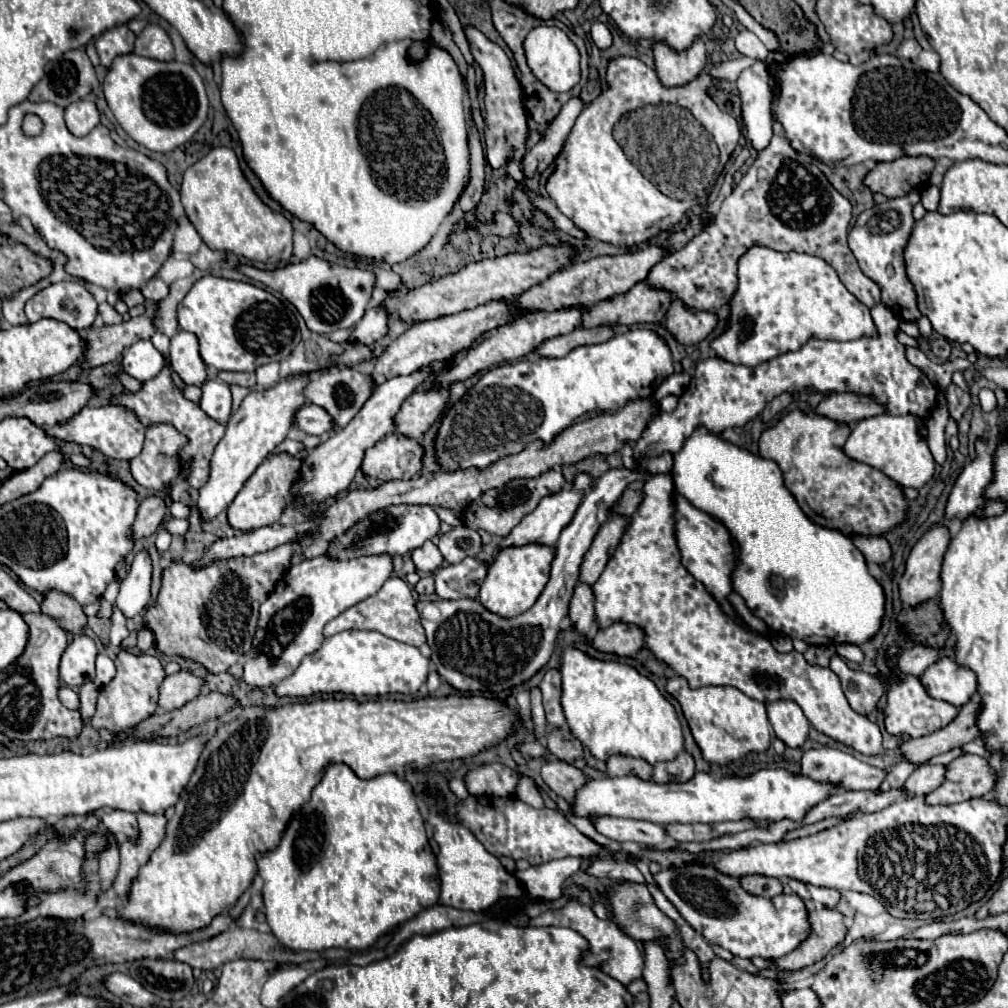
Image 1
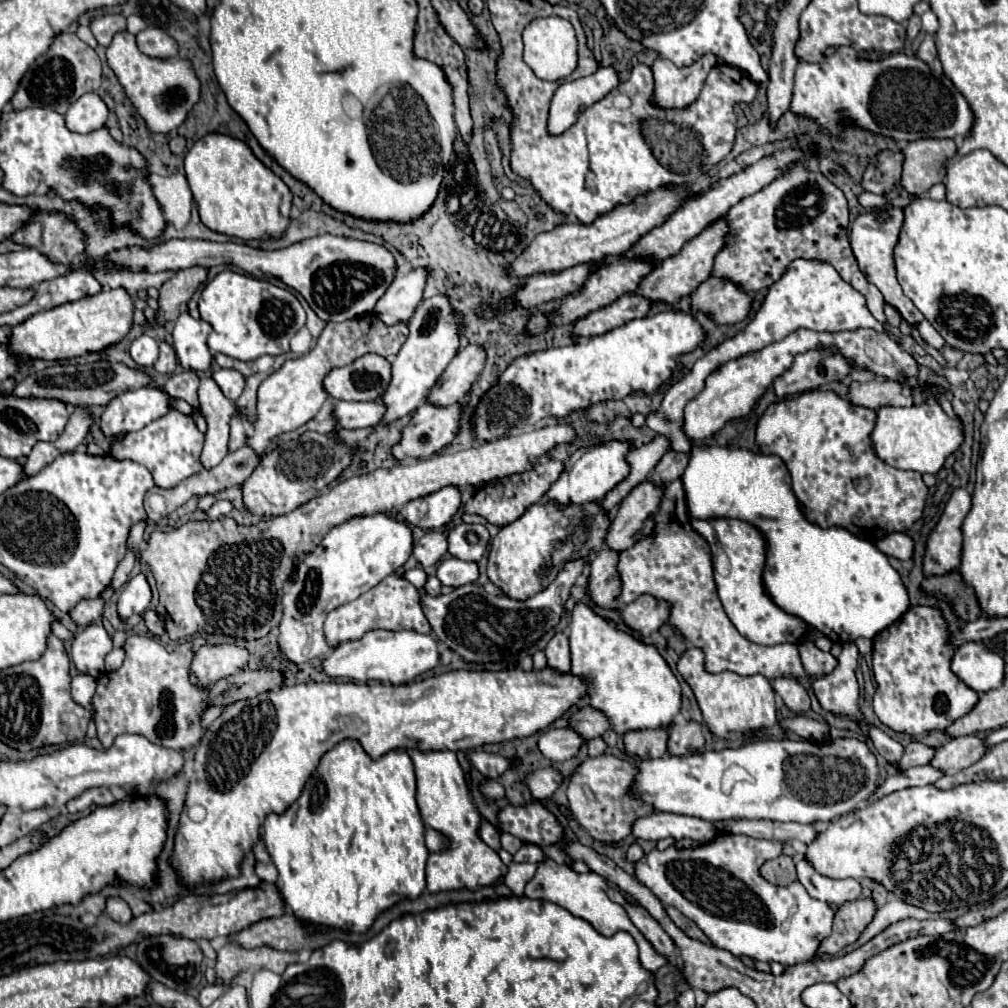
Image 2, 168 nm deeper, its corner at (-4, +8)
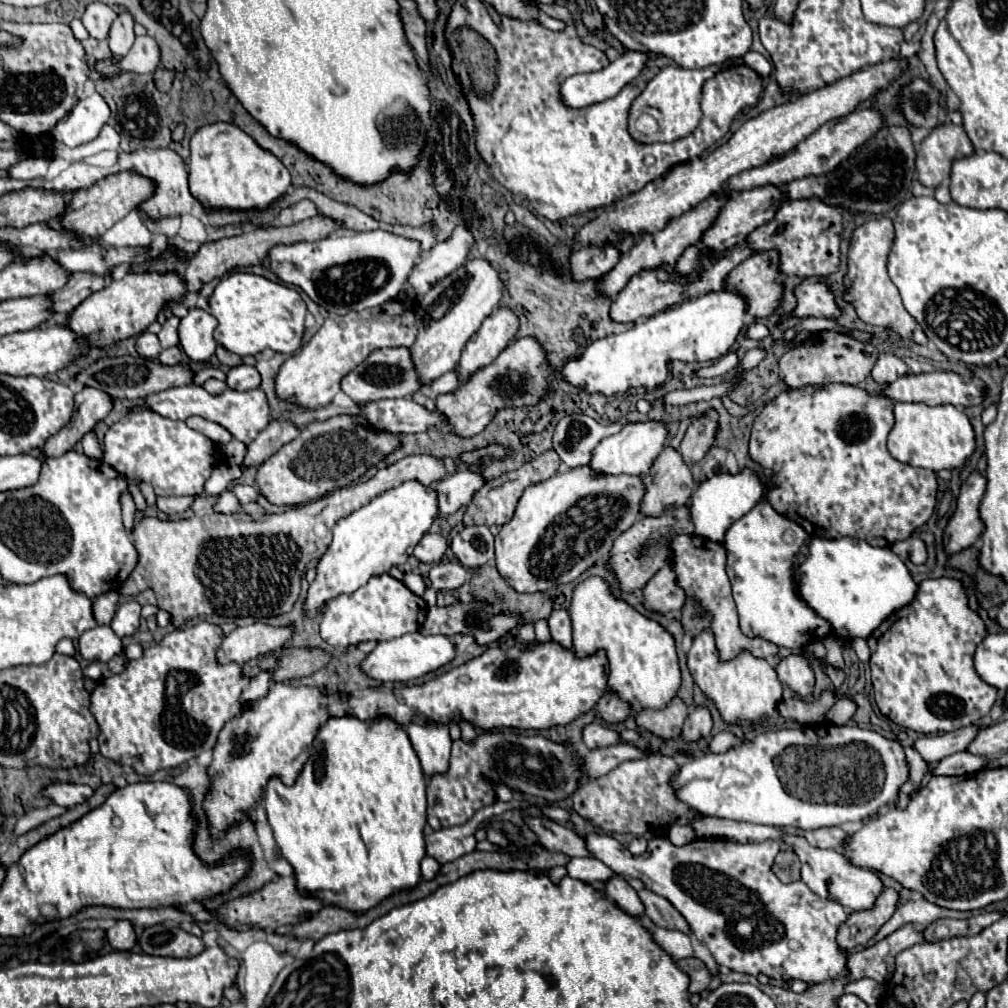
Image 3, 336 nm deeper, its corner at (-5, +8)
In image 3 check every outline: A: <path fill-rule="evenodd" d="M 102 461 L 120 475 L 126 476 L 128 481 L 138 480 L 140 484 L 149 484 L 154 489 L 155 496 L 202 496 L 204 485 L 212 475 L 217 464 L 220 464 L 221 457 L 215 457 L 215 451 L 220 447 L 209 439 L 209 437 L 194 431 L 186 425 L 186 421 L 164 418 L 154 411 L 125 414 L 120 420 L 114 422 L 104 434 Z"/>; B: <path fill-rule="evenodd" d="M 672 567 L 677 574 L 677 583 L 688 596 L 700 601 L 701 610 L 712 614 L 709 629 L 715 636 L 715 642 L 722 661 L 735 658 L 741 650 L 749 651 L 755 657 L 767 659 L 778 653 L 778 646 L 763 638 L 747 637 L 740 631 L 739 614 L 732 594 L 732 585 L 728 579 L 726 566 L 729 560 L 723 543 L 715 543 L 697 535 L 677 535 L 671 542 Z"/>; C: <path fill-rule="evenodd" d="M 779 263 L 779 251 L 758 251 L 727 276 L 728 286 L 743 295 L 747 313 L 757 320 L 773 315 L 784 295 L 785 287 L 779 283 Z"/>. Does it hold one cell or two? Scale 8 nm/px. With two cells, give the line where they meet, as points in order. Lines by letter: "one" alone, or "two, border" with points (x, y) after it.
A: one
B: one
C: one

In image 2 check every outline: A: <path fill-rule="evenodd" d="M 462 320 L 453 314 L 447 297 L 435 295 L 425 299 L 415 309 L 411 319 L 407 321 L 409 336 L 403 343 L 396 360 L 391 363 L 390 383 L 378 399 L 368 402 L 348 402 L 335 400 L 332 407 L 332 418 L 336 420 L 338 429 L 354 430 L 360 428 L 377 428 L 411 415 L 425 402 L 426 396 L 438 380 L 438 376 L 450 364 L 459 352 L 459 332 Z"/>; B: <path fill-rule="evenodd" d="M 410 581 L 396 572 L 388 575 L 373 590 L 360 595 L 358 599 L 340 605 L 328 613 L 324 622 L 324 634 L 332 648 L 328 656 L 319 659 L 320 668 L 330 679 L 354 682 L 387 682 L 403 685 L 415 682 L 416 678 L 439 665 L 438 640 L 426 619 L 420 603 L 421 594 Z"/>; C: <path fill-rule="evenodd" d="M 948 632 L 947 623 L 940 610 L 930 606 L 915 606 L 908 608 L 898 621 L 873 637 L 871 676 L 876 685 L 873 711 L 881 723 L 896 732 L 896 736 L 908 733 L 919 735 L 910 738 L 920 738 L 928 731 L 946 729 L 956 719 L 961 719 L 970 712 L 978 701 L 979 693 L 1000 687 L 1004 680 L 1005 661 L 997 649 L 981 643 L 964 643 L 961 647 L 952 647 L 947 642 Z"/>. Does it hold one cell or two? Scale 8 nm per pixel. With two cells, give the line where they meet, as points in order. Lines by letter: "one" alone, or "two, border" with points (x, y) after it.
A: two, border (375, 401), (379, 402), (384, 408), (384, 413), (378, 422), (379, 425)
B: two, border (432, 635), (410, 629), (378, 628), (367, 630), (360, 637), (341, 641), (332, 649)
C: two, border (955, 648), (949, 663), (950, 669), (978, 694)

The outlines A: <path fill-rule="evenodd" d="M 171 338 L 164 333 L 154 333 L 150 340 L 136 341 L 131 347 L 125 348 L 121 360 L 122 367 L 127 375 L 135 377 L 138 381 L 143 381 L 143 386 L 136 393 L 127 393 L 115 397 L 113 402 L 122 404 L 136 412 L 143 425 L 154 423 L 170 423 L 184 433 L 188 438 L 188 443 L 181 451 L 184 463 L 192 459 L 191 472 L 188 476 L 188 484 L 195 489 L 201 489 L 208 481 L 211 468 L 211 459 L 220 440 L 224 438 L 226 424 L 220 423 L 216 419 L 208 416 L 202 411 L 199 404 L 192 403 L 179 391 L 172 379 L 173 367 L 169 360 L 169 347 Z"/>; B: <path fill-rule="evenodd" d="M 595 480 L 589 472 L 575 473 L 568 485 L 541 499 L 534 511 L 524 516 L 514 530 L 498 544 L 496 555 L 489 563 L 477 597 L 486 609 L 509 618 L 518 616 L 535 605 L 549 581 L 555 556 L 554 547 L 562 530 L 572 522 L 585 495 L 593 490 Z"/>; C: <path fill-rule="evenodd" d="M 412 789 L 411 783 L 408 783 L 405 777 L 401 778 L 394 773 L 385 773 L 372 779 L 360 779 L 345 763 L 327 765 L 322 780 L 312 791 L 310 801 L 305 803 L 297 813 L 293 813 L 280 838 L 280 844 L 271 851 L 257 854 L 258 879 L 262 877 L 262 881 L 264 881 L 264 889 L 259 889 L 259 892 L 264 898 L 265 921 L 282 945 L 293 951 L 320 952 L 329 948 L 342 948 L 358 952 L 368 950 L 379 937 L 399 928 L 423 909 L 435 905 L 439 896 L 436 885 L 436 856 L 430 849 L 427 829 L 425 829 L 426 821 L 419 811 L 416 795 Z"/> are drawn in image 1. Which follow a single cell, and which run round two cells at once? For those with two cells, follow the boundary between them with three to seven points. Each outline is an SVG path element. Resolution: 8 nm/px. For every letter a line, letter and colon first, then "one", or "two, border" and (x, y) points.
A: two, border (149, 340), (161, 354), (162, 366), (154, 376), (143, 382)
B: two, border (553, 547), (539, 542), (525, 542), (518, 545), (505, 546), (497, 550)
C: one

